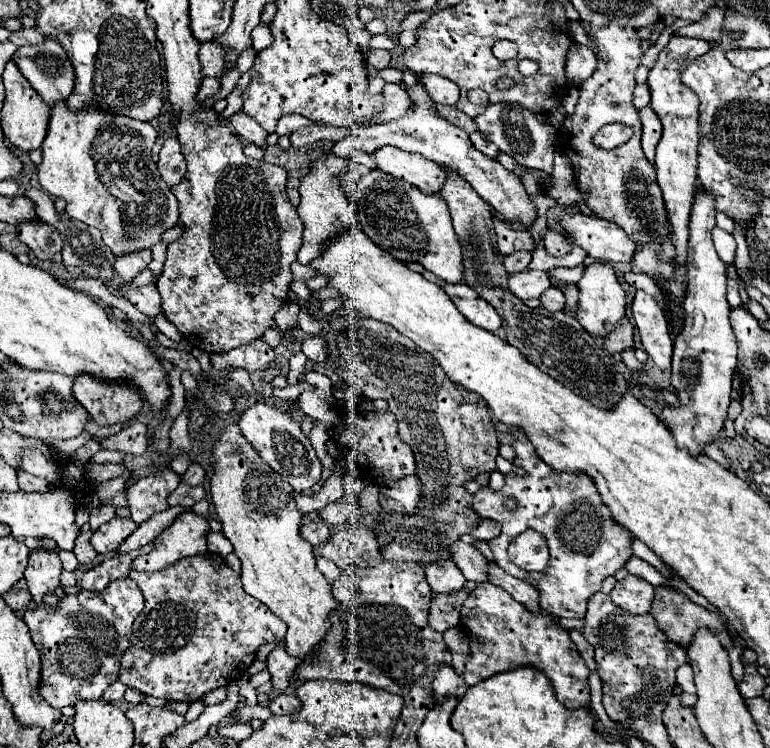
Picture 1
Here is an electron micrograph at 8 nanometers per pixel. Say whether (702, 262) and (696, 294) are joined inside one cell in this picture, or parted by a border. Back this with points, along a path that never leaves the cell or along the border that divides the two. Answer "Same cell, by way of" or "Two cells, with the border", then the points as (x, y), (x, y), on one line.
Same cell, by way of (701, 280)

